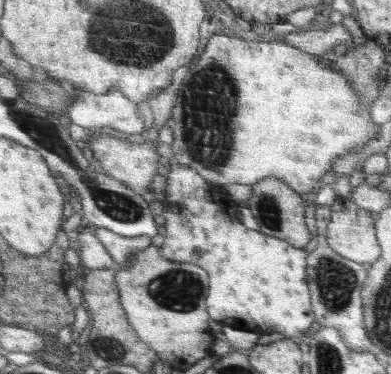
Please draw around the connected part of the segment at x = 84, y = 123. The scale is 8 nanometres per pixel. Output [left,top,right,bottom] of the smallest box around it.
[68,90,144,135]

